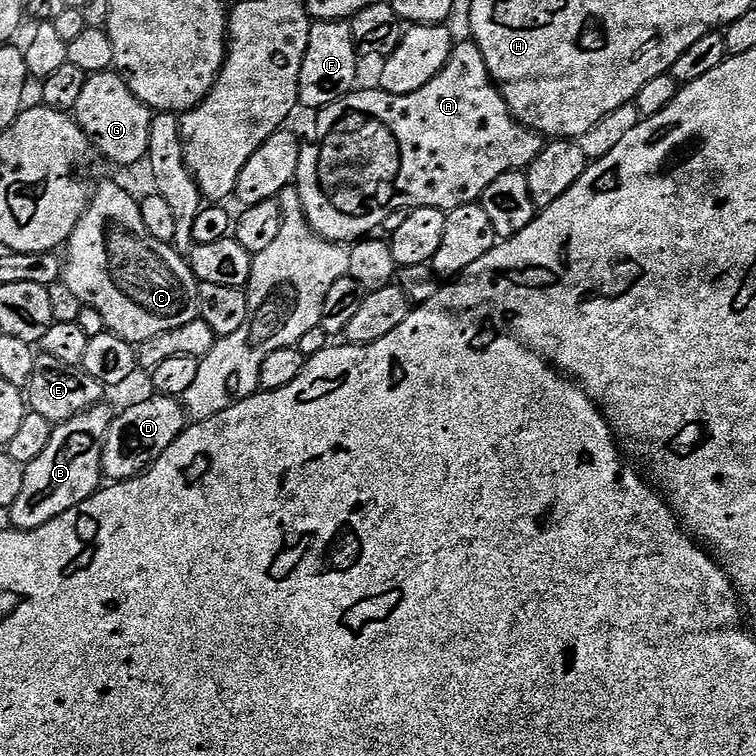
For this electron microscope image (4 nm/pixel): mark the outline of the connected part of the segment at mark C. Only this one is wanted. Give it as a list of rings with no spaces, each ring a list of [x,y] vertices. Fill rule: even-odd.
[[[108,180],[105,184],[98,185],[96,192],[94,188],[75,225],[74,234],[66,240],[68,260],[66,256],[62,280],[70,286],[70,290],[74,290],[74,294],[78,294],[84,305],[102,314],[102,322],[107,331],[121,336],[127,344],[139,346],[154,338],[154,334],[166,334],[166,330],[178,330],[178,326],[186,326],[186,322],[200,319],[200,284],[192,273],[192,267],[172,244],[162,242],[148,233],[146,222],[142,222],[140,200],[132,197],[122,185]]]

